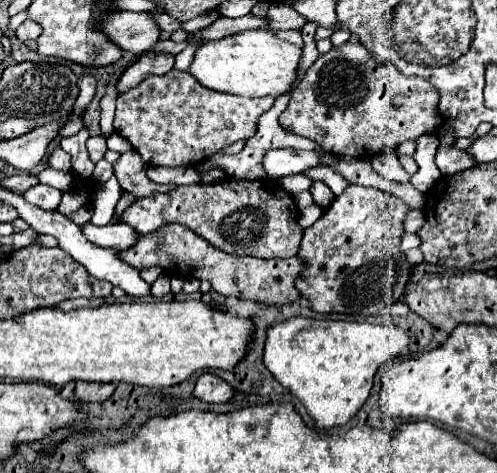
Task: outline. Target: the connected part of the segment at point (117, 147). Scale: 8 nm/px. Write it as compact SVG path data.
M116 132L106 140L106 144L108 144L108 148L110 148L110 150L120 152L120 154L124 154L126 150L132 150L132 144L130 144L126 138L122 138L120 134L116 134Z

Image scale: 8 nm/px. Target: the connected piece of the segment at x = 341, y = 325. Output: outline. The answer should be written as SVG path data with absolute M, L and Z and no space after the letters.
M290 318L268 330L264 364L284 388L300 398L316 426L332 428L356 416L370 394L376 370L408 344L408 334L392 324Z

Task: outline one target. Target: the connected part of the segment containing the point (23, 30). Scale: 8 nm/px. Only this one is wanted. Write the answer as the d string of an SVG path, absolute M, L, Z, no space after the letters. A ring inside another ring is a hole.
M28 20L28 22L24 22L22 26L16 28L16 36L18 36L18 40L22 40L22 42L26 42L26 40L36 40L36 38L40 36L40 32L42 32L42 28L40 28L36 22L32 22L32 20Z

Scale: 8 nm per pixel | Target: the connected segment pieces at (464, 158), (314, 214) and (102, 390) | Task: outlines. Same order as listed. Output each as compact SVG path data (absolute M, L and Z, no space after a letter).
M446 132L440 138L440 146L436 152L436 166L440 168L442 176L454 176L456 172L464 172L476 166L476 160L472 160L472 156L468 156L466 150L458 150L454 148L456 136L452 136L452 132Z
M312 204L312 206L308 206L308 208L302 208L298 224L300 224L302 228L308 228L308 226L312 226L320 216L322 216L322 208L316 206L316 204Z
M76 382L74 396L80 402L104 402L112 396L114 384L88 384L88 382Z

